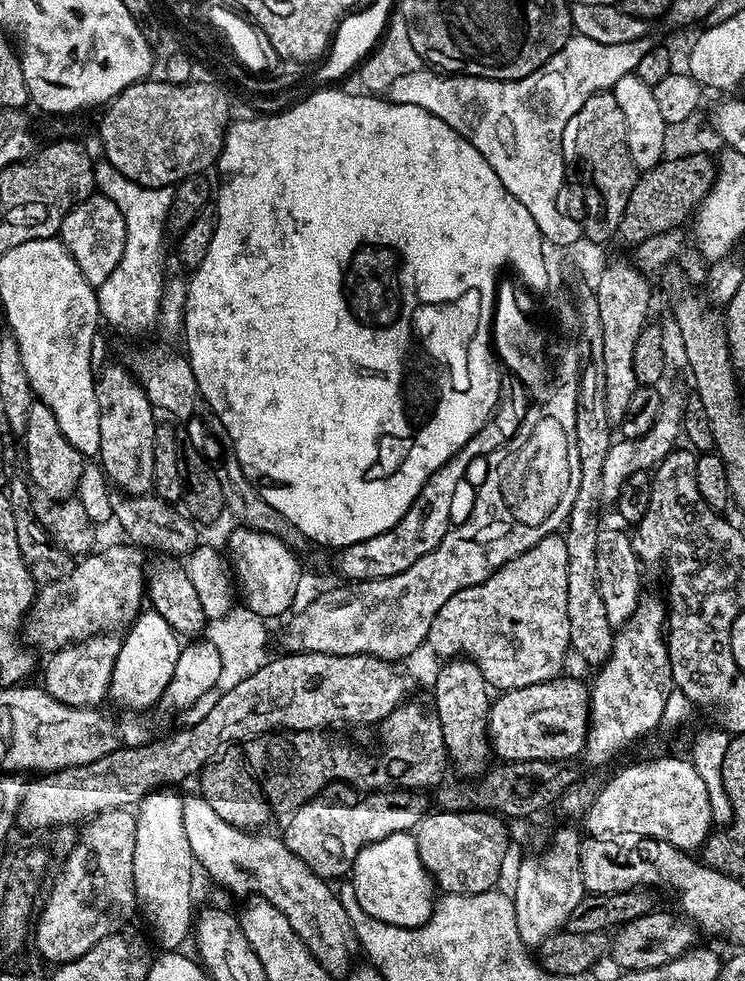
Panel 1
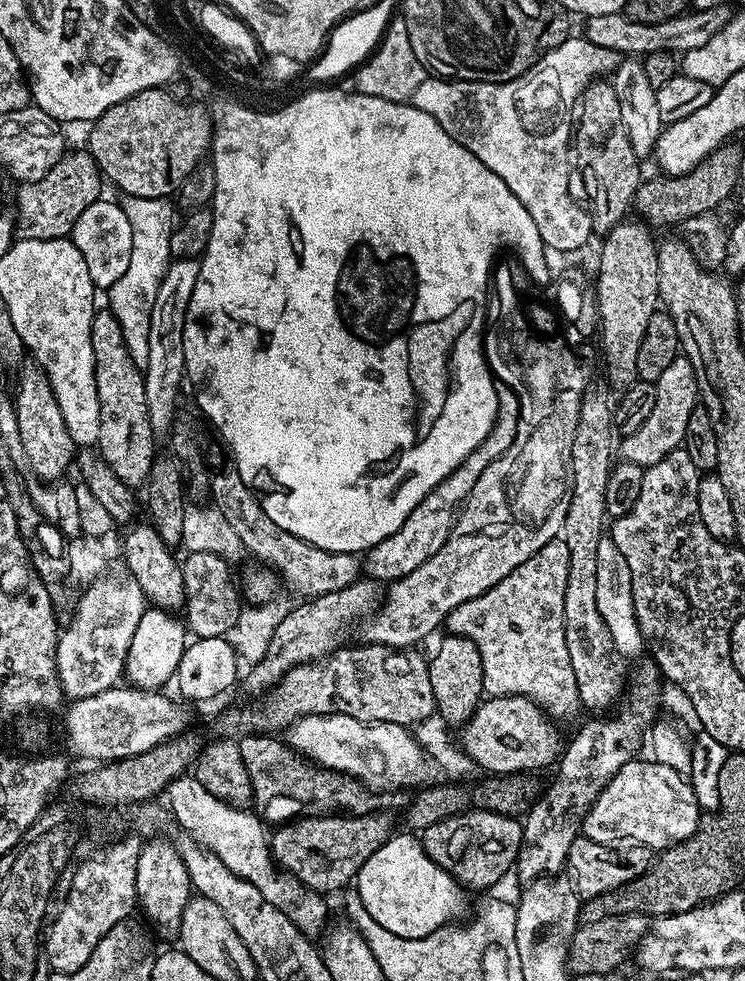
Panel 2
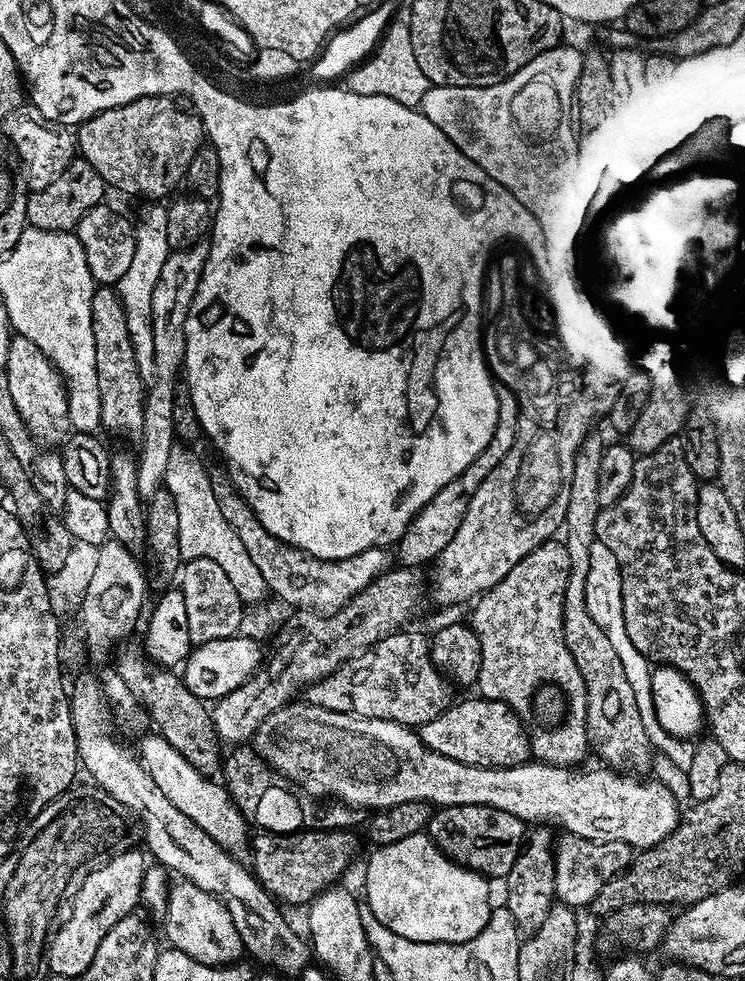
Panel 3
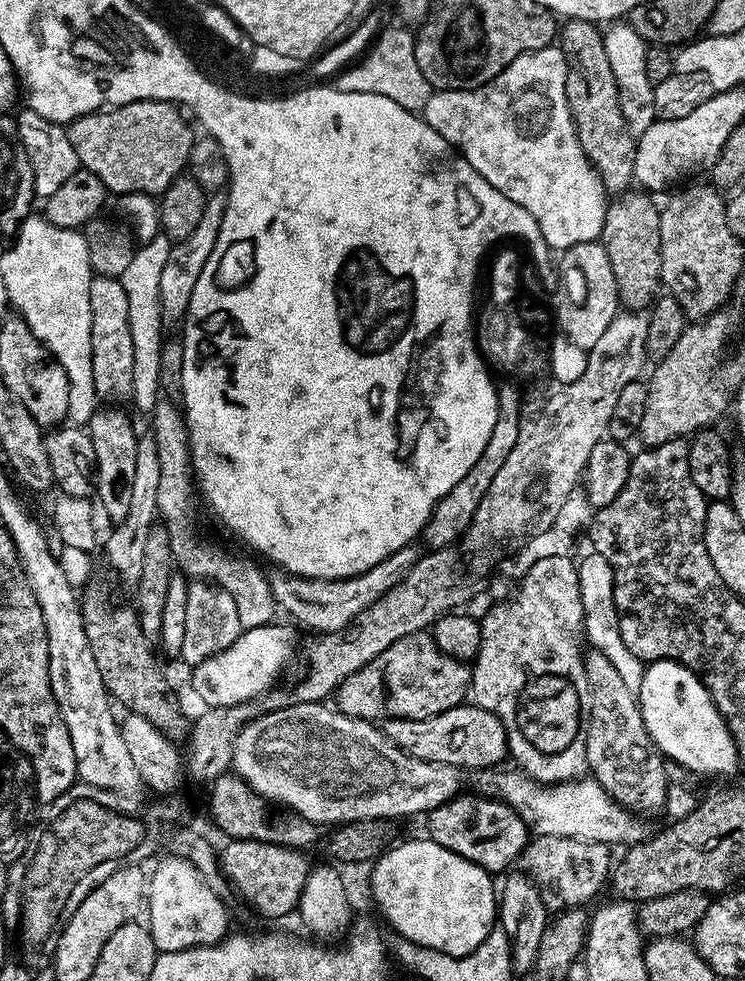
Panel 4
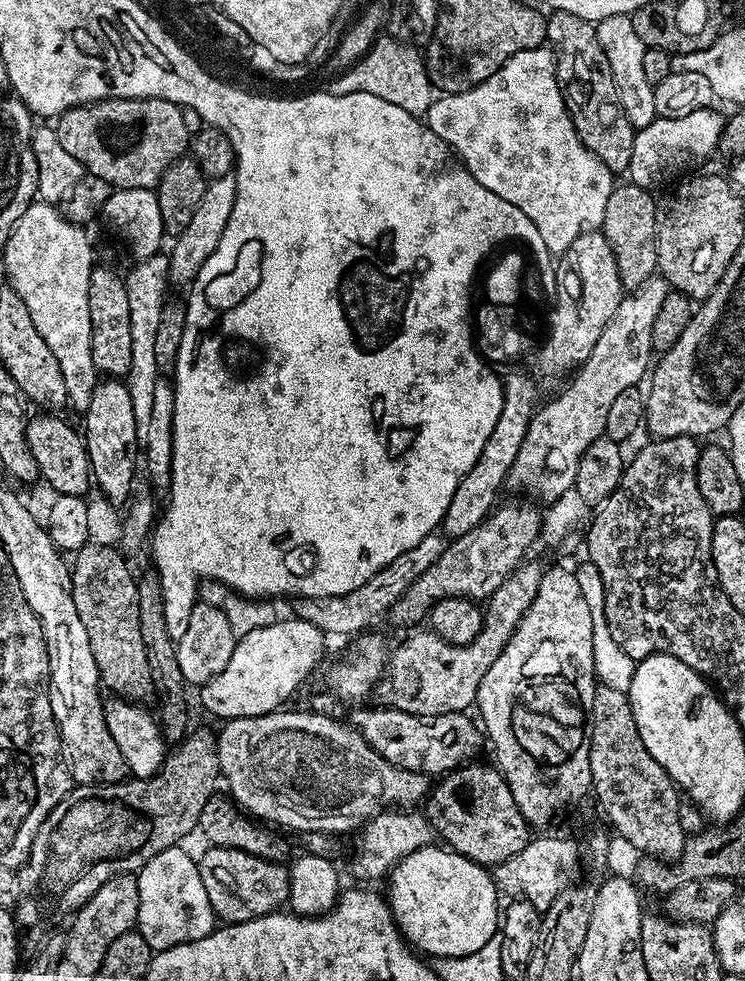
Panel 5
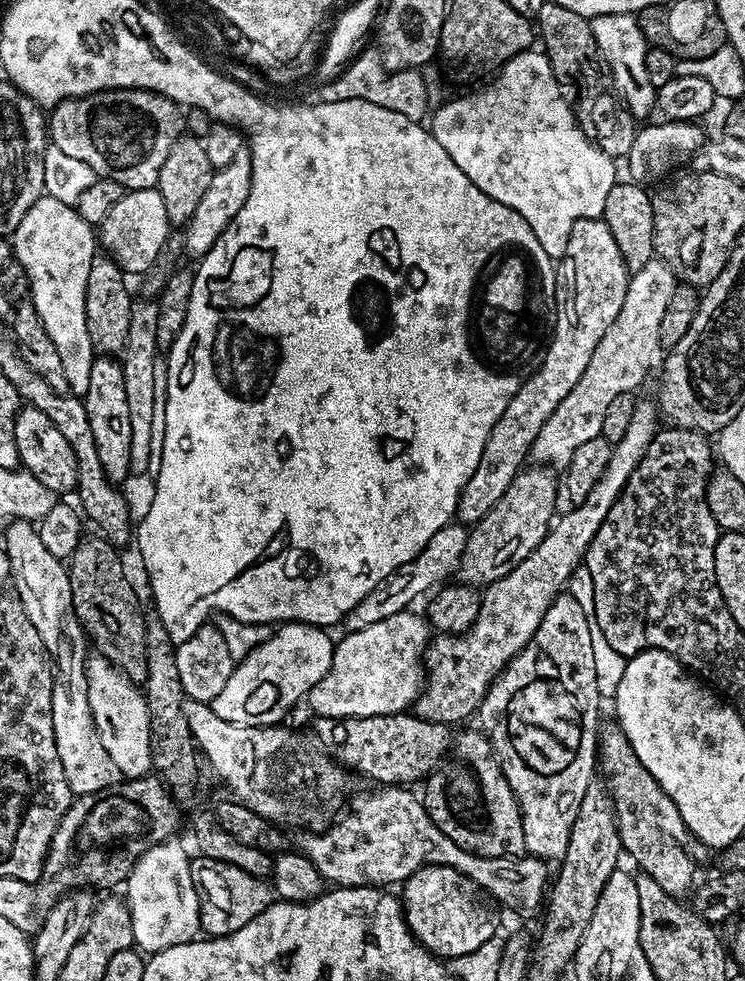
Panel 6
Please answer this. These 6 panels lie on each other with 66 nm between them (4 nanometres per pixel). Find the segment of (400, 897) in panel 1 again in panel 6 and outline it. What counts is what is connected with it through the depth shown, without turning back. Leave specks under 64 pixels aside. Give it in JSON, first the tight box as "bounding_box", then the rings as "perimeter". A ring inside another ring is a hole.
{"bounding_box":[402,864,494,958],"perimeter":[[[427,864],[403,881],[402,907],[408,929],[437,958],[470,954],[494,935],[492,916],[480,901],[481,889],[469,876],[454,868]]]}

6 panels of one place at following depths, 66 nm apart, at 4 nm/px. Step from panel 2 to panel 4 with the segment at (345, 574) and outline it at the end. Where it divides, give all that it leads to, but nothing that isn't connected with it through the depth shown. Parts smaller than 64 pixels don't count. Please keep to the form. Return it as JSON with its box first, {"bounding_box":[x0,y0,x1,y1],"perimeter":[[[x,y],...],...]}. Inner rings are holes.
{"bounding_box":[269,546,418,633],"perimeter":[[[409,546],[398,550],[390,558],[378,562],[378,566],[345,580],[318,580],[277,572],[269,577],[272,594],[282,612],[288,612],[296,621],[312,628],[314,633],[342,631],[359,621],[362,612],[382,598],[396,583],[402,582],[417,560],[418,552],[414,549]]]}

